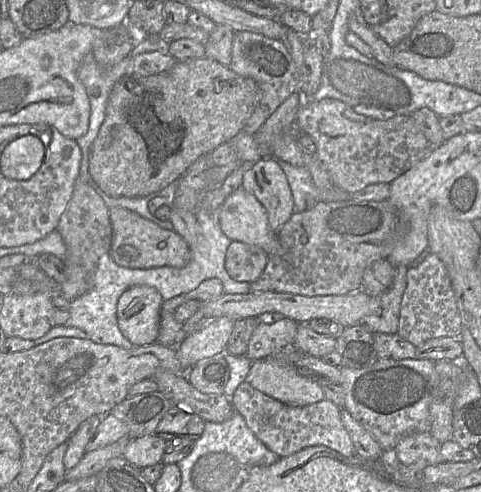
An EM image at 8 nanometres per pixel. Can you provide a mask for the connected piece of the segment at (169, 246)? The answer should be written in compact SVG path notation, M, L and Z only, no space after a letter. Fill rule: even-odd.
M121 207L110 208L109 217L112 226L109 254L118 265L127 268L182 268L188 264L191 258L190 247L174 230L163 229L136 212Z

